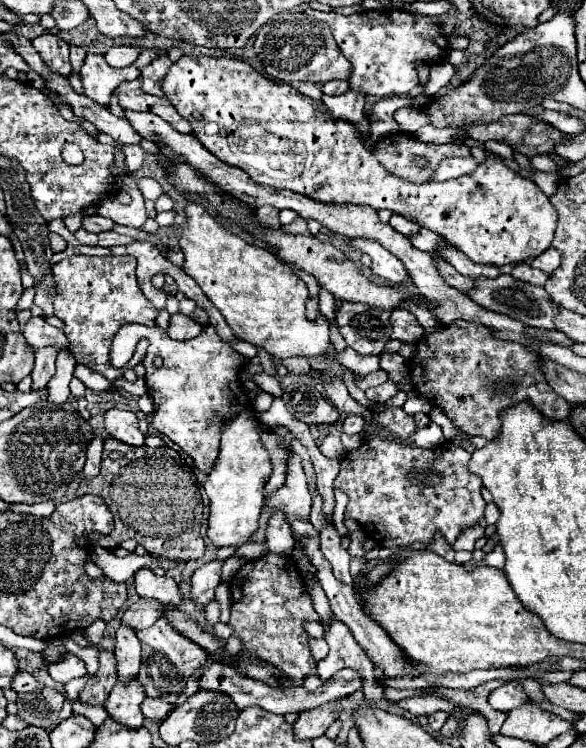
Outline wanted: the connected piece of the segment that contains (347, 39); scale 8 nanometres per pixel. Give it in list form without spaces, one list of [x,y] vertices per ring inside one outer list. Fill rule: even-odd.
[[[306,8],[304,14],[322,20],[326,24],[330,24],[330,30],[334,34],[334,40],[338,44],[338,48],[342,50],[342,54],[350,60],[350,80],[348,84],[354,90],[360,90],[364,94],[372,94],[378,98],[384,96],[406,96],[410,94],[410,90],[416,88],[416,68],[414,62],[422,60],[424,64],[436,64],[440,60],[446,58],[448,54],[448,40],[442,36],[442,28],[440,28],[440,20],[436,16],[416,16],[404,10],[382,10],[382,12],[358,12],[352,16],[342,16],[336,12],[318,12],[312,8]]]

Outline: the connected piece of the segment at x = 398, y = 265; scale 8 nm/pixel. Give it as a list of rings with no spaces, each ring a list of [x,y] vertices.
[[[350,238],[350,246],[368,254],[372,258],[372,272],[390,284],[398,286],[408,278],[408,272],[404,264],[390,254],[386,248],[382,248],[376,240],[362,240],[362,238]]]

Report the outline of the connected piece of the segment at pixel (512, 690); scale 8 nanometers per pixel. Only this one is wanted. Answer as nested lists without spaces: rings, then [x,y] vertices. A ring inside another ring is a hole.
[[[504,684],[500,688],[496,688],[490,696],[488,696],[488,702],[494,710],[500,710],[500,712],[510,712],[512,708],[518,708],[522,704],[526,704],[526,692],[518,686],[518,684]]]

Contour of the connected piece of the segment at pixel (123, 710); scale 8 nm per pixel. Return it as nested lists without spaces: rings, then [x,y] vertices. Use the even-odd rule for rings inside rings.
[[[130,680],[130,684],[118,684],[110,690],[110,696],[106,698],[104,710],[112,720],[118,724],[138,730],[144,724],[144,716],[140,712],[140,704],[146,698],[140,680]]]

